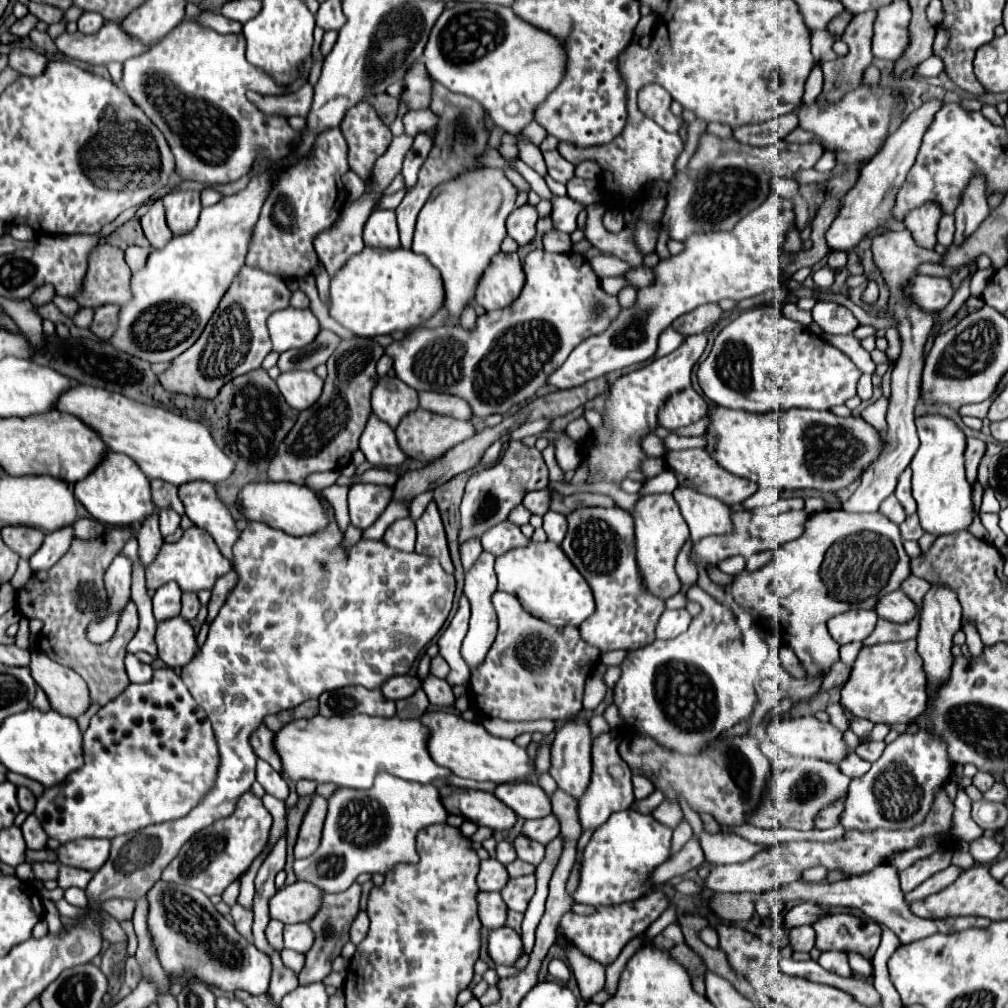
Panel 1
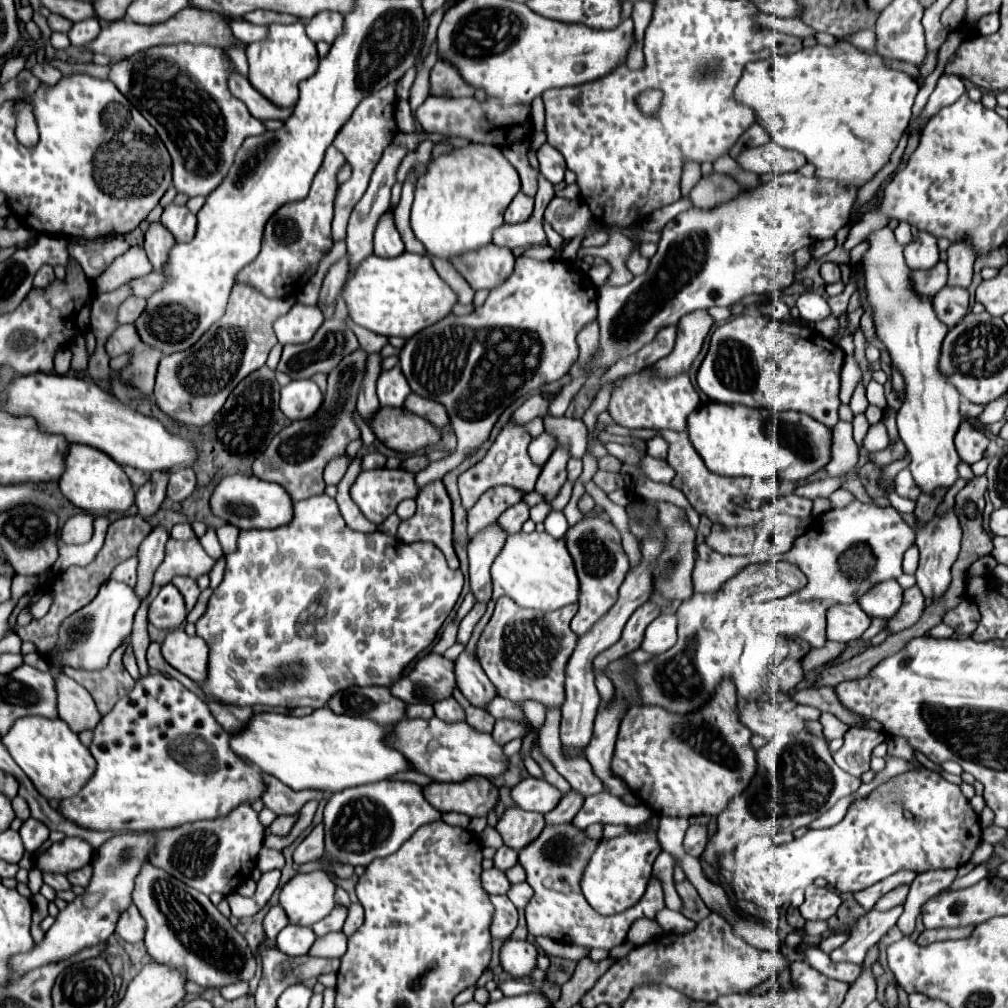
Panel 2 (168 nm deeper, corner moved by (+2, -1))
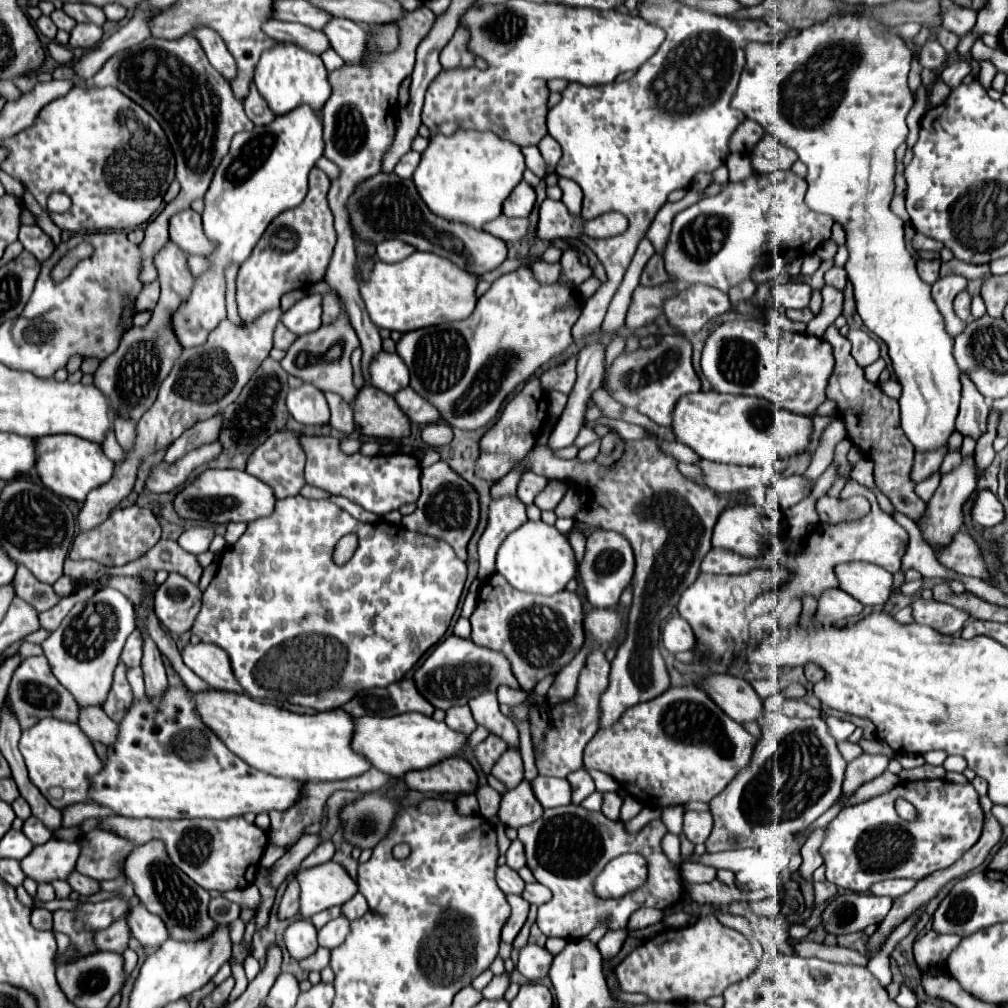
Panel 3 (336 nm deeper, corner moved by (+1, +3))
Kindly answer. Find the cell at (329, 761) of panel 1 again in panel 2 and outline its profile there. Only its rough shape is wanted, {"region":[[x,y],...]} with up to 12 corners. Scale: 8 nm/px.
{"region":[[319,708],[255,714],[231,748],[293,790],[413,770],[387,728]]}

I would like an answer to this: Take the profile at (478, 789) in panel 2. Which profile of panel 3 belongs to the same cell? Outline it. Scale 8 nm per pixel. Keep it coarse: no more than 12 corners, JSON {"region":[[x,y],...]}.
{"region":[[462,756],[404,774],[408,788],[438,794],[476,792]]}

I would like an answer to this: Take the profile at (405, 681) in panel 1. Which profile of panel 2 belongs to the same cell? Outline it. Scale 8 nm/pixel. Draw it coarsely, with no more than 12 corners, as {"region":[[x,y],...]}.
{"region":[[427,654],[389,690],[407,704],[451,696],[453,662]]}

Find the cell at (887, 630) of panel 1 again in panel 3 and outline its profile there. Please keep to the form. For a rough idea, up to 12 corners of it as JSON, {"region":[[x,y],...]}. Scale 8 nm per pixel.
{"region":[[936,600],[912,602],[914,620],[944,636],[962,630],[968,614]]}

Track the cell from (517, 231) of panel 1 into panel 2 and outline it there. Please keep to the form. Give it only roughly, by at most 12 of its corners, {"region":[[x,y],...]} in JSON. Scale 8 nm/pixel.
{"region":[[519,192],[505,212],[507,224],[527,222],[533,198]]}

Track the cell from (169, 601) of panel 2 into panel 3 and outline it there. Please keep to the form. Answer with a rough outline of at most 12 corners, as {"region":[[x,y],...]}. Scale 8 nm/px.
{"region":[[180,574],[156,590],[156,614],[170,634],[192,628],[202,590]]}

